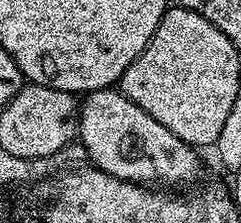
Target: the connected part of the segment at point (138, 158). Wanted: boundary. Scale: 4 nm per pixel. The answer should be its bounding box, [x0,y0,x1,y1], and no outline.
[77,88,201,188]

